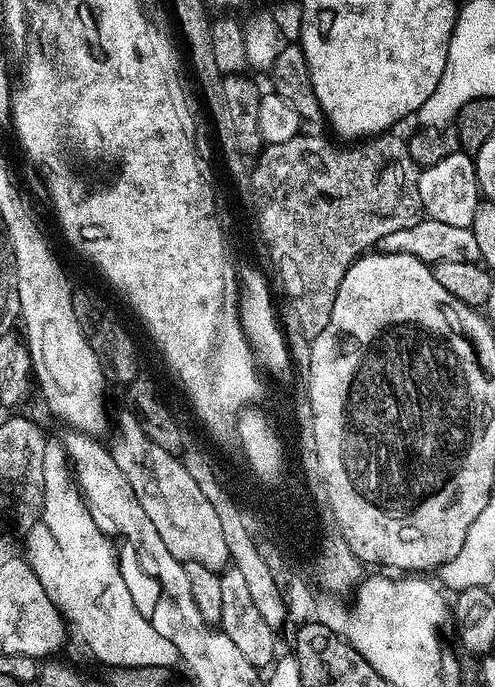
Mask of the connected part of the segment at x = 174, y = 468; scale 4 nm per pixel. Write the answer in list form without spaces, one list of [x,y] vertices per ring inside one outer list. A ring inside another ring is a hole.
[[[128,414],[120,426],[120,449],[115,449],[116,464],[122,470],[124,479],[130,482],[142,510],[146,510],[146,518],[154,522],[154,530],[158,530],[162,542],[166,542],[166,550],[174,554],[177,562],[198,563],[213,570],[224,570],[229,567],[230,559],[226,546],[226,534],[222,532],[222,525],[214,514],[214,509],[206,500],[205,495],[198,490],[194,478],[187,473],[186,466],[173,453],[162,450],[140,428],[135,416]]]

